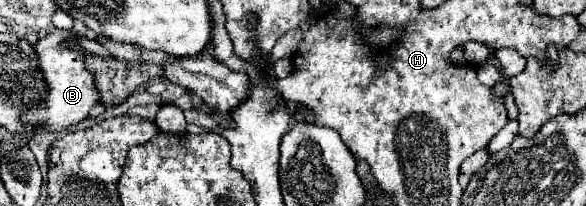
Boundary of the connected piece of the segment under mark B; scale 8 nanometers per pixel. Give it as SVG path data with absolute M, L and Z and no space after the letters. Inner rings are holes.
M54 31L42 37L36 45L36 55L44 73L46 93L36 105L24 105L20 121L24 127L32 127L34 133L62 133L70 131L74 125L88 117L88 111L98 101L98 91L94 87L94 77L84 67L84 53L110 55L98 41L80 37L72 31Z

